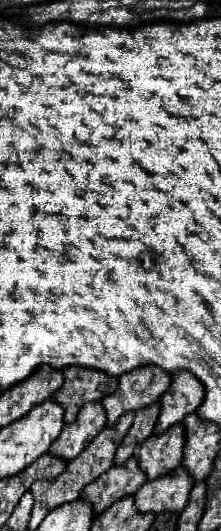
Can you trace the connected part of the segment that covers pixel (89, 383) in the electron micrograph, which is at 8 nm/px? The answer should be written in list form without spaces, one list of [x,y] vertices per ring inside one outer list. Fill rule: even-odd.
[[[66,367],[64,385],[54,393],[54,401],[64,407],[64,423],[70,425],[78,415],[80,407],[86,403],[100,401],[106,393],[114,393],[118,387],[116,377],[106,377],[106,373],[98,373],[96,369],[82,367]]]

